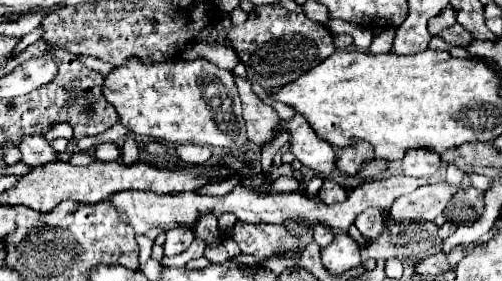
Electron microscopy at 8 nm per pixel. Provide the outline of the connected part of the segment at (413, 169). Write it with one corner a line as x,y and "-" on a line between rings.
409,149
401,161
403,173
411,177
431,177
441,169
441,155
429,149

